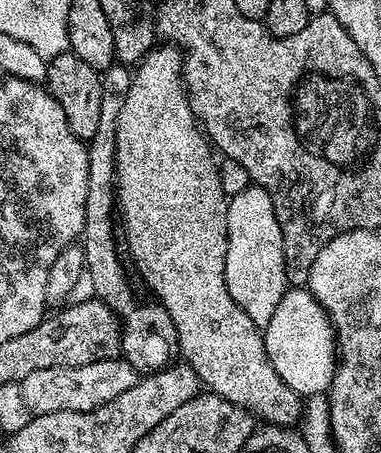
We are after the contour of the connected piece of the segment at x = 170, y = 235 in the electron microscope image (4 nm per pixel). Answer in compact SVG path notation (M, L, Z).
M173 44L155 45L154 49L148 51L145 58L137 63L136 69L133 71L128 96L124 100L124 108L120 108L120 120L116 128L116 176L118 177L116 206L120 211L121 227L123 224L126 228L126 242L134 256L135 264L138 265L139 272L142 273L143 280L146 281L147 288L158 297L155 299L165 308L168 316L172 316L172 324L176 328L176 336L178 337L177 353L182 353L181 361L194 369L199 383L209 393L218 394L224 400L244 408L249 414L253 414L255 419L261 420L263 423L290 428L295 425L293 422L297 418L299 421L303 417L303 399L277 375L276 368L269 362L265 350L263 331L256 324L252 324L252 320L248 320L248 312L241 310L236 304L236 300L232 300L232 296L228 296L228 288L224 280L226 253L228 252L228 220L226 219L228 193L226 194L225 188L222 187L222 174L218 171L214 158L216 159L215 151L212 149L211 143L208 141L198 119L194 117L190 107L190 97L186 94L186 83L182 80L181 50Z

